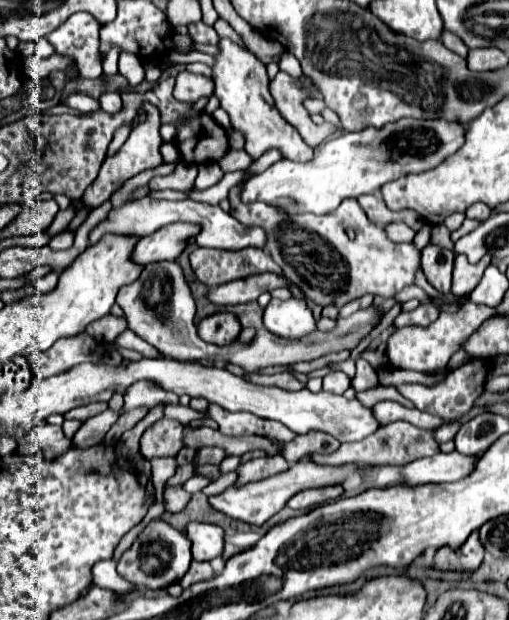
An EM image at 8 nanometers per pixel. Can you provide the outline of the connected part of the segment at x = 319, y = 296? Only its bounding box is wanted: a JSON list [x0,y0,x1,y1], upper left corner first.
[229,187,421,307]

